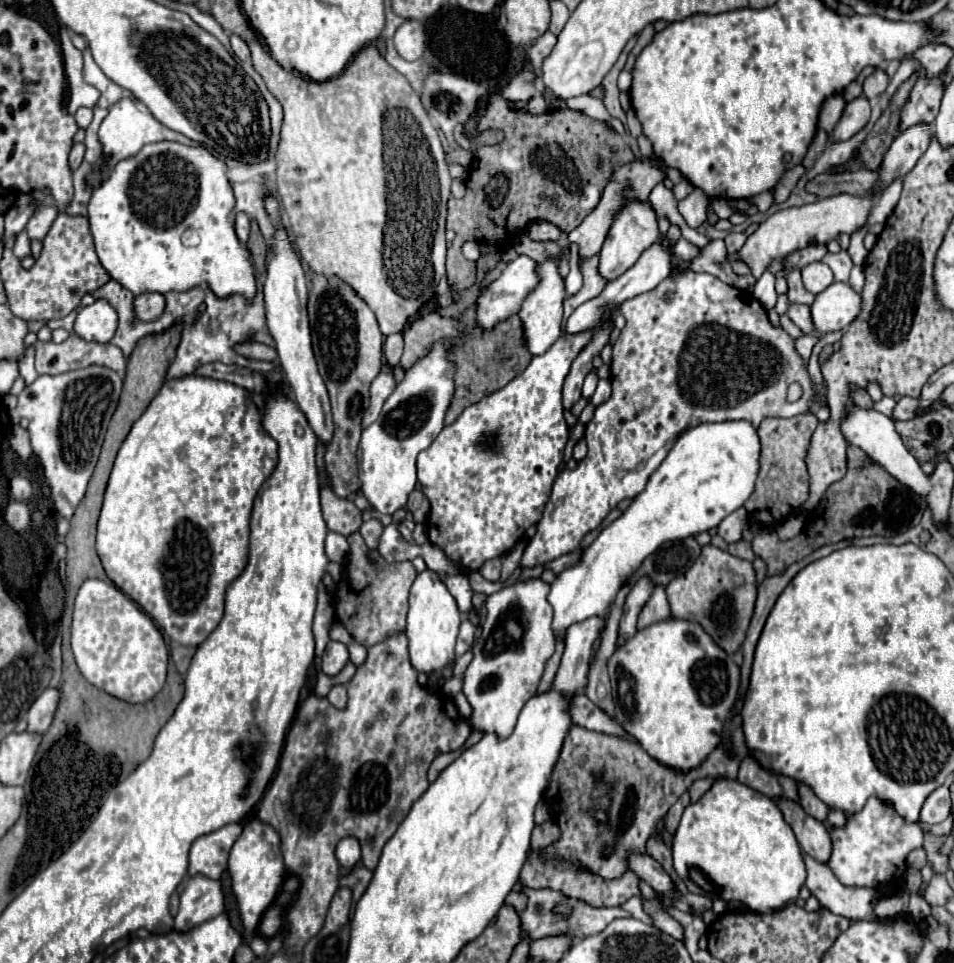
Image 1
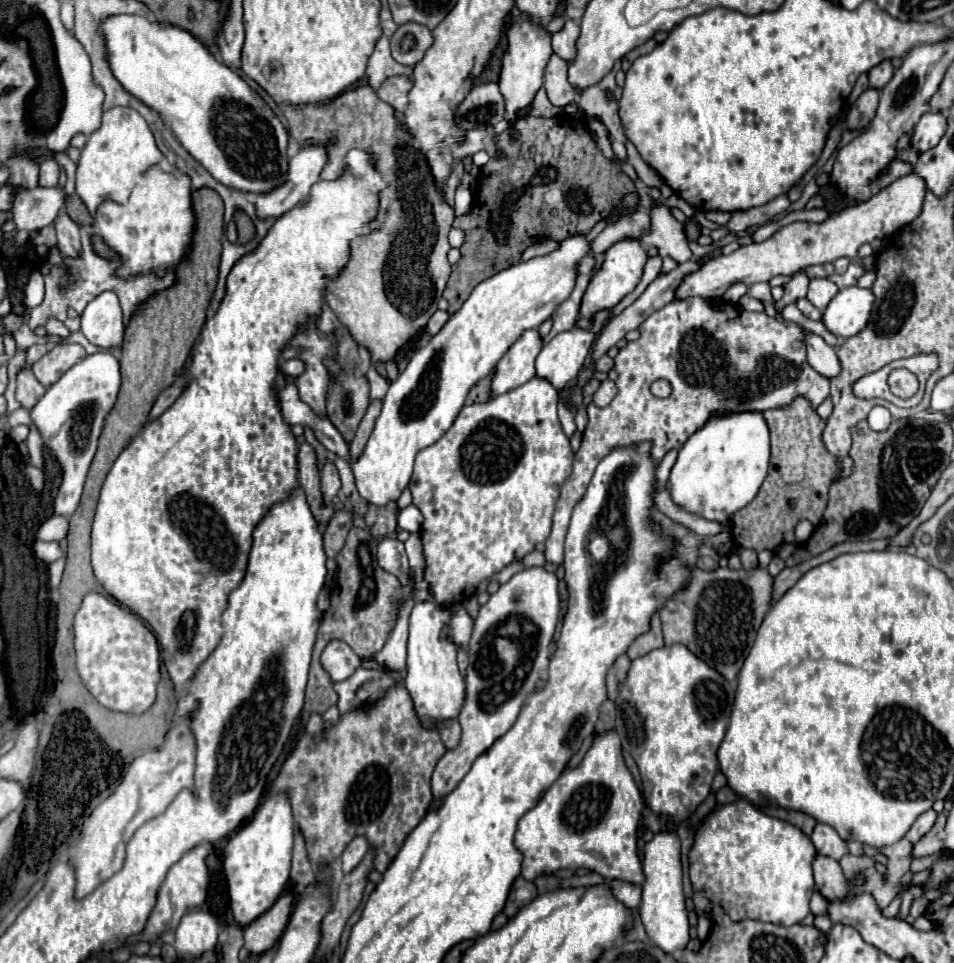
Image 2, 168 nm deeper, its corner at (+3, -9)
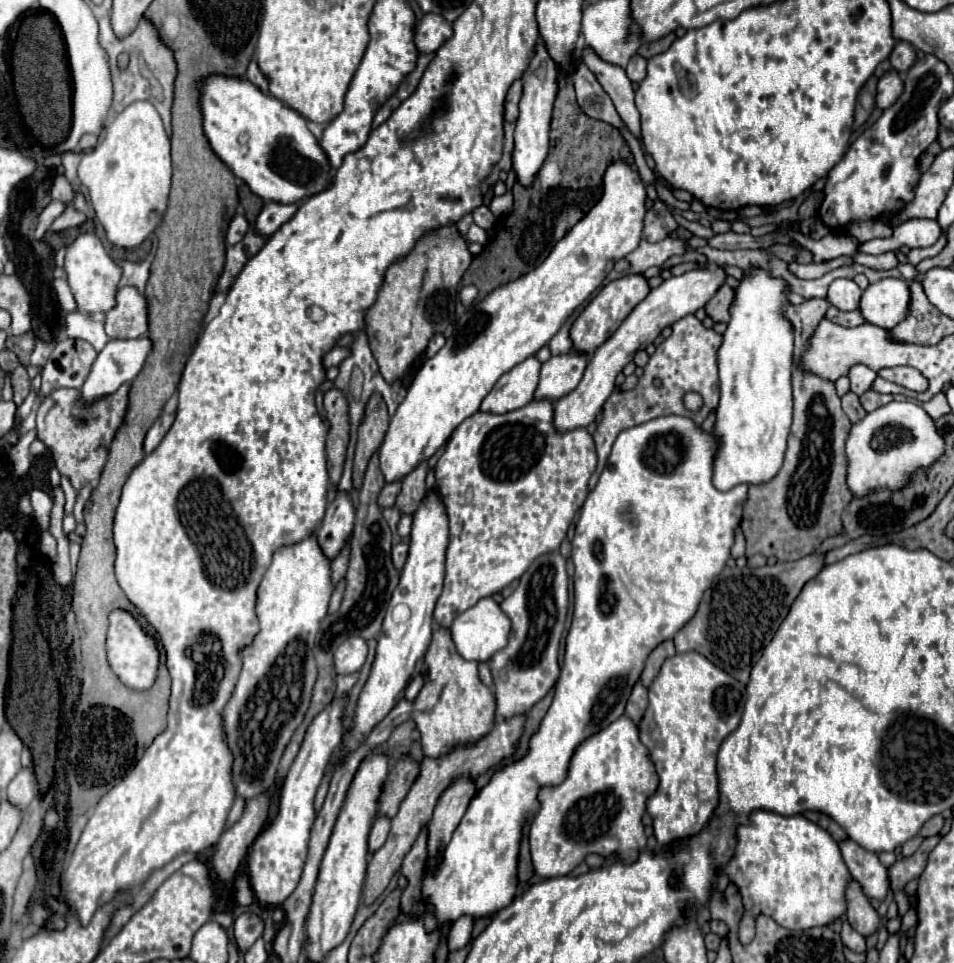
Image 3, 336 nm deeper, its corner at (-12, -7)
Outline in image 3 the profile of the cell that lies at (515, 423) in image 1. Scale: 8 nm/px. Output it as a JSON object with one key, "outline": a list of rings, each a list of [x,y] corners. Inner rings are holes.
{"outline":[[[533,400],[523,408],[511,410],[507,414],[491,414],[491,412],[475,412],[469,418],[465,418],[457,430],[453,432],[449,444],[445,446],[443,454],[439,456],[437,464],[435,464],[435,486],[437,486],[437,494],[441,498],[441,502],[447,508],[447,518],[449,518],[449,546],[447,546],[447,564],[445,564],[445,582],[443,582],[443,592],[437,600],[433,618],[437,624],[441,626],[451,626],[451,622],[455,620],[457,614],[465,612],[467,608],[471,608],[477,600],[481,600],[483,596],[491,596],[495,592],[501,592],[505,586],[509,586],[513,580],[521,578],[523,572],[531,566],[531,562],[547,552],[555,552],[559,550],[559,544],[565,540],[567,530],[577,514],[577,510],[583,506],[585,498],[587,498],[587,482],[593,474],[597,466],[597,454],[595,454],[595,444],[593,438],[589,436],[589,432],[585,428],[575,428],[575,430],[567,430],[567,432],[559,432],[553,424],[553,404],[547,404],[547,400]]]}

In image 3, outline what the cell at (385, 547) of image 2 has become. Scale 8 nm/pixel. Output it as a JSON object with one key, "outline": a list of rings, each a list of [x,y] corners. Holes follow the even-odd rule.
{"outline":[[[399,542],[397,546],[392,547],[391,559],[397,570],[403,568],[403,564],[405,564],[405,560],[407,560],[407,552],[409,552],[409,546],[407,546],[405,542]]]}

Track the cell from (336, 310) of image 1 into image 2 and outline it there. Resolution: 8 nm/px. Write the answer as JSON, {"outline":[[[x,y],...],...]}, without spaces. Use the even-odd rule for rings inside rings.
{"outline":[[[342,328],[338,332],[338,352],[336,352],[336,360],[326,360],[326,366],[332,374],[332,382],[330,382],[330,390],[328,390],[328,418],[330,422],[336,426],[336,430],[344,436],[346,442],[352,442],[356,428],[362,420],[362,416],[366,414],[366,408],[370,404],[368,398],[368,380],[366,380],[366,370],[370,368],[370,354],[368,350],[364,350],[364,346],[356,346],[356,342],[352,342],[352,336],[348,334],[346,328]]]}

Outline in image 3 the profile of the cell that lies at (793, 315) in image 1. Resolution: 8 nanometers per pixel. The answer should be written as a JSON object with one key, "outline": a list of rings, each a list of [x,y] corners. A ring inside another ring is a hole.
{"outline":[[[855,364],[855,368],[849,368],[849,382],[851,382],[851,392],[861,396],[863,392],[867,392],[871,388],[871,382],[875,380],[875,370],[863,366],[863,364]]]}

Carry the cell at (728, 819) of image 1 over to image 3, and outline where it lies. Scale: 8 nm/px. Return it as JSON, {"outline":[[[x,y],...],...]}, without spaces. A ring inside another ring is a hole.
{"outline":[[[753,810],[747,824],[735,830],[735,852],[723,864],[723,872],[737,886],[745,914],[739,942],[749,944],[755,936],[755,916],[771,916],[791,930],[825,926],[845,914],[845,886],[851,878],[839,844],[831,834],[805,816],[781,816],[769,810]]]}

